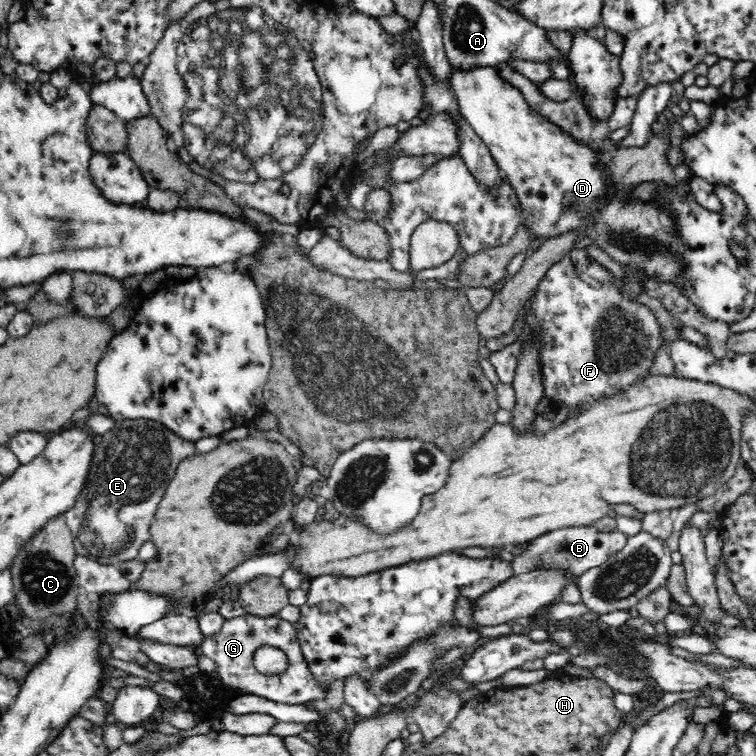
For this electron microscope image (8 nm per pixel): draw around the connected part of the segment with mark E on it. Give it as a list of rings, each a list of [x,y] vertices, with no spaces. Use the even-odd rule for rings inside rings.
[[[140,418],[118,421],[118,426],[102,435],[101,442],[96,446],[97,450],[85,485],[76,502],[62,513],[62,517],[72,533],[78,555],[105,565],[124,563],[136,559],[142,544],[151,540],[149,524],[155,518],[158,503],[162,500],[178,464],[184,458],[197,453],[196,443],[174,434],[159,422]]]

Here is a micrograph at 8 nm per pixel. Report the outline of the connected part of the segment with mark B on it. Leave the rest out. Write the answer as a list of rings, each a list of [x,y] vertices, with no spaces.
[[[593,525],[582,527],[557,528],[544,533],[527,544],[527,548],[520,555],[512,558],[516,574],[529,571],[538,565],[552,565],[552,567],[568,567],[570,575],[580,576],[586,570],[602,564],[609,556],[622,550],[629,536],[618,529],[612,532],[600,532]]]

